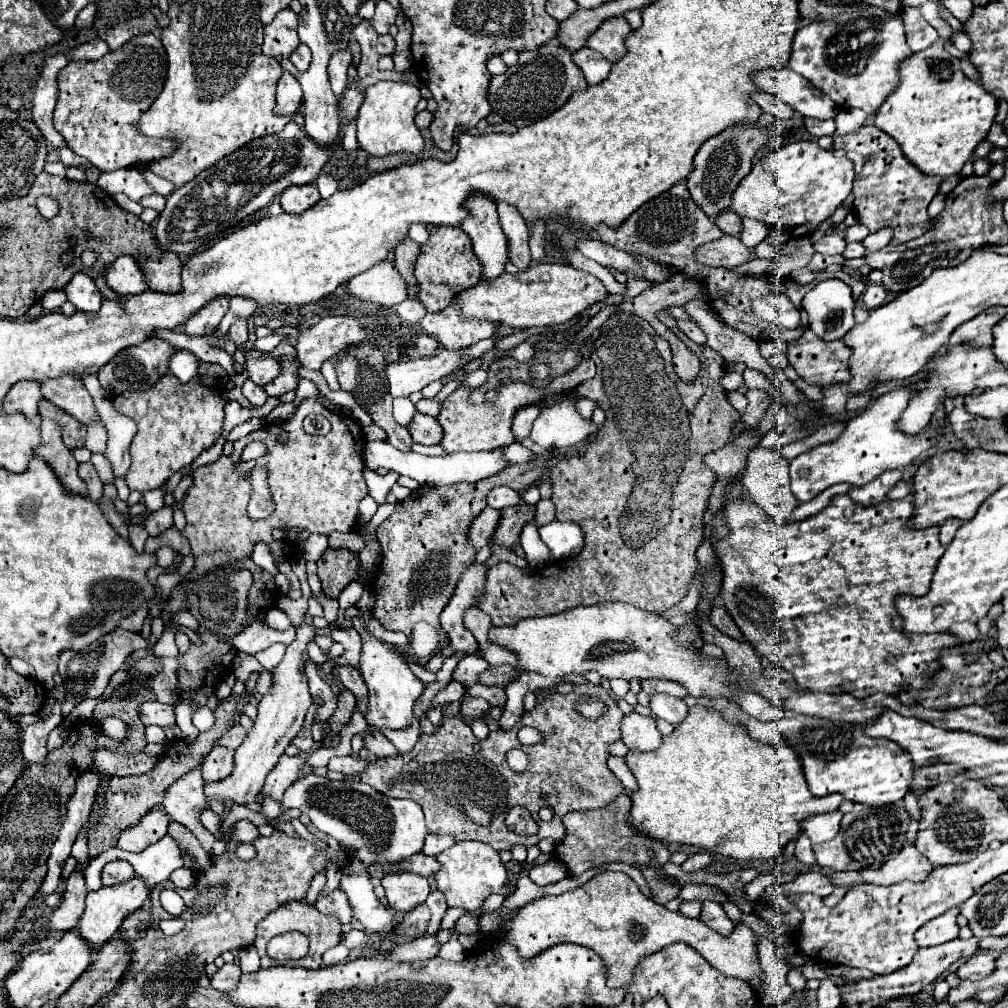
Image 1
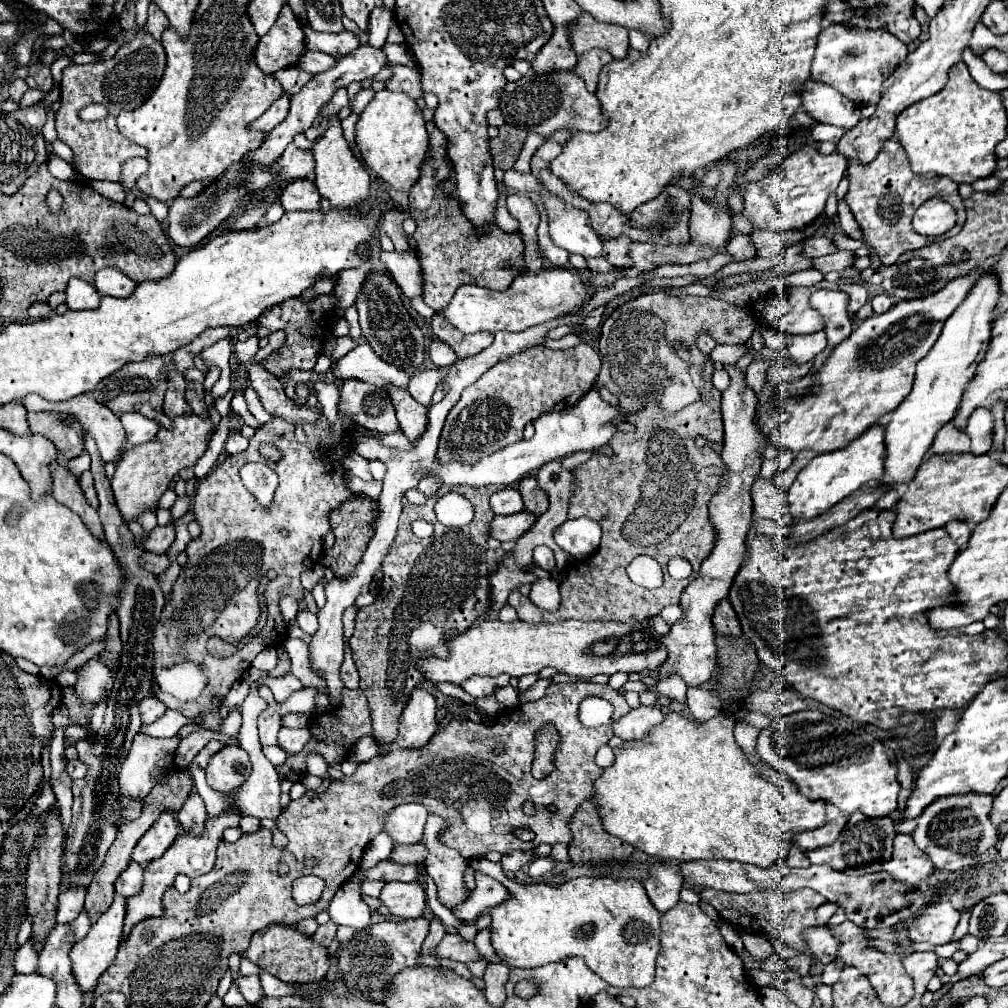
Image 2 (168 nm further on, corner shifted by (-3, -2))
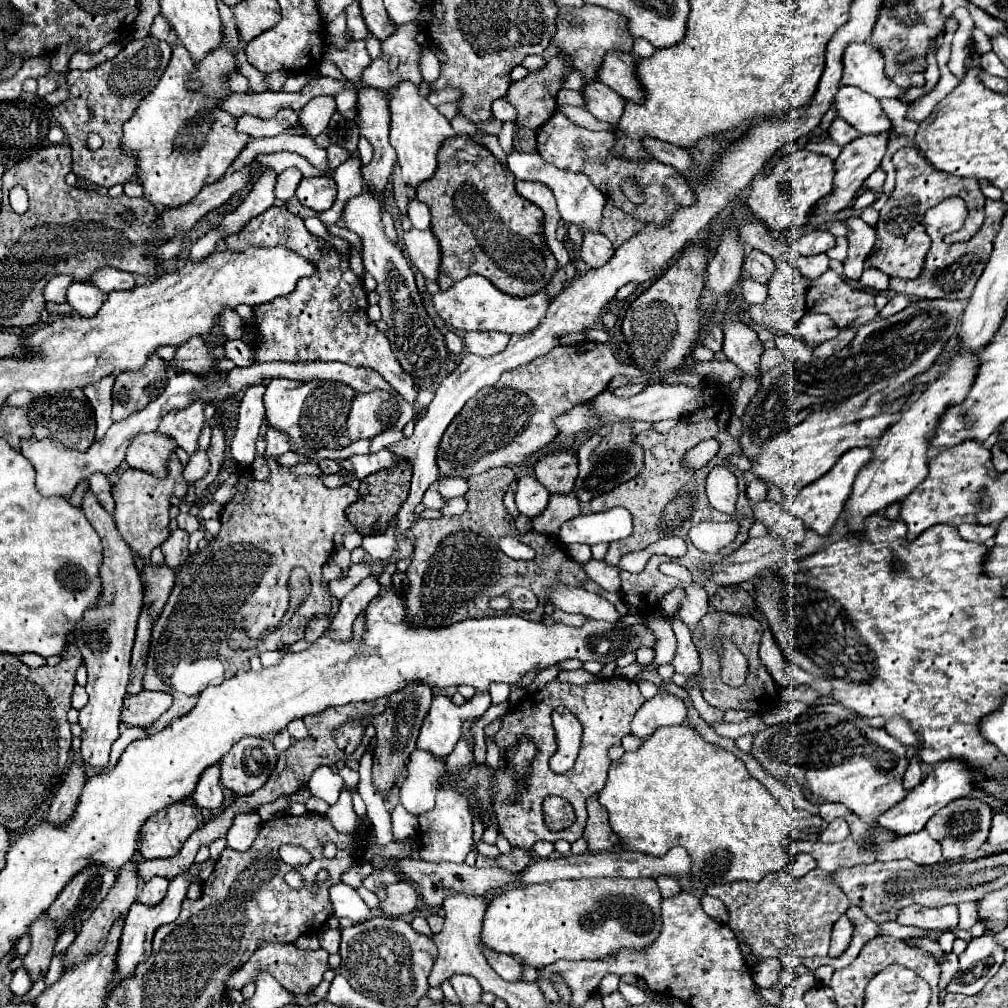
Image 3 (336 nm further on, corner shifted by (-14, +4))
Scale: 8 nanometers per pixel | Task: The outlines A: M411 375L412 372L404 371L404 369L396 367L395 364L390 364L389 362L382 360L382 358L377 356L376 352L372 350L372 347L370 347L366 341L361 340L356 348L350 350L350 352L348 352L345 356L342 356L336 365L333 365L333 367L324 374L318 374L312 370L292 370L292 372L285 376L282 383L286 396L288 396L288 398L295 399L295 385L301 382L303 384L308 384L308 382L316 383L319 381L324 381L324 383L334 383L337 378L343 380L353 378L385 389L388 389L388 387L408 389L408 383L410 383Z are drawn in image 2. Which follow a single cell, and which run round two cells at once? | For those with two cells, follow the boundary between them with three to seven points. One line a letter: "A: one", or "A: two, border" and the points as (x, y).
A: one

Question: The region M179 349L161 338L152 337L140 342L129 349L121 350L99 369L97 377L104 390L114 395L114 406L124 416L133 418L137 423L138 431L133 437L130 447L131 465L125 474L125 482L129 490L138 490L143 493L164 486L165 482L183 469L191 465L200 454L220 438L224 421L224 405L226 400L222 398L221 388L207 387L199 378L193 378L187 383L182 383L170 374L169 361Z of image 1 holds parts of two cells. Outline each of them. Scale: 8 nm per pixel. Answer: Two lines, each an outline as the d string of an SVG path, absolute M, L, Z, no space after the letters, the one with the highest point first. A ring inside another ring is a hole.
M152 337L147 341L140 342L129 349L121 350L112 358L112 361L107 362L105 366L99 369L97 377L99 384L104 390L111 395L118 396L126 392L141 392L154 386L162 375L167 375L169 371L169 361L179 349L172 346L169 342L161 340L161 338Z
M168 373L145 391L113 397L117 410L133 418L138 426L130 447L131 465L124 478L129 490L143 493L161 488L173 474L191 465L220 438L226 404L221 393L221 388L207 387L198 377L182 383Z

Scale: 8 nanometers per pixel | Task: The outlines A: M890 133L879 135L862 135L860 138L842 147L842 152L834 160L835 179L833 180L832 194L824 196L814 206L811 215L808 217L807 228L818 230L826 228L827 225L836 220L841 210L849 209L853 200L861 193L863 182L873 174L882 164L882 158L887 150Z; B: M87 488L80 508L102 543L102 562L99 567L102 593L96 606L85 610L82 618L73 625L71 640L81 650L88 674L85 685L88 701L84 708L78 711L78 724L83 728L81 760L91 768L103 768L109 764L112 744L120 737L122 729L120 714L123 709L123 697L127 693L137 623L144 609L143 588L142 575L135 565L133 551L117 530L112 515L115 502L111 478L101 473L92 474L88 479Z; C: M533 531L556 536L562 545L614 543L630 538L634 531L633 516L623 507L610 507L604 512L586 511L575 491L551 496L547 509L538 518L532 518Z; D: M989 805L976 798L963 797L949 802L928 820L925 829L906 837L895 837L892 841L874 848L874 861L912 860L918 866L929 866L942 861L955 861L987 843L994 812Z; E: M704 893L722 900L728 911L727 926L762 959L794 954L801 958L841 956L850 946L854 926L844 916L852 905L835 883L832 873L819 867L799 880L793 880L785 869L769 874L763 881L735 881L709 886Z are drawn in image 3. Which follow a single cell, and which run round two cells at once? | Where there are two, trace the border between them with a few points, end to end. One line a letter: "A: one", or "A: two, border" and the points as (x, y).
A: one
B: two, border (87, 490), (98, 502), (111, 514)
C: two, border (586, 511), (567, 519), (558, 529), (558, 536)
D: two, border (925, 828), (939, 843), (944, 860)
E: two, border (843, 915), (832, 925), (827, 948), (828, 955)

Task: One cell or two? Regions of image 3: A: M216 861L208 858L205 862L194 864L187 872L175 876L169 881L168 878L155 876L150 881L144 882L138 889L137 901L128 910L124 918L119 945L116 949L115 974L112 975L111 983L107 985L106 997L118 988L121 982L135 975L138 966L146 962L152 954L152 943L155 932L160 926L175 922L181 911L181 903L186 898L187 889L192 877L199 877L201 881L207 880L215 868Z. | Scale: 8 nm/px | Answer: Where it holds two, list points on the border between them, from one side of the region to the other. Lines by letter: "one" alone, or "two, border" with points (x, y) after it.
A: two, border (170, 881), (166, 893), (158, 904), (144, 905), (137, 901)

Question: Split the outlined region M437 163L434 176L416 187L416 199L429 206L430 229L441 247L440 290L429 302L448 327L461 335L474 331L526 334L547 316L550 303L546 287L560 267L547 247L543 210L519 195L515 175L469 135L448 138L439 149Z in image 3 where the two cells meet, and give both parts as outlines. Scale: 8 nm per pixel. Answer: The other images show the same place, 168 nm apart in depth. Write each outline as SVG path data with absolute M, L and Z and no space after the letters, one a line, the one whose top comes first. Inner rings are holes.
M469 135L448 138L439 149L437 163L434 176L416 187L416 199L429 206L430 229L441 247L440 290L449 289L452 284L469 275L485 276L501 292L517 298L526 298L546 290L560 266L547 247L543 210L519 195L515 175L501 166L487 148L476 144Z
M469 275L452 284L449 289L437 291L431 295L429 302L448 327L461 335L474 331L526 334L535 329L541 319L547 316L550 306L546 290L526 298L517 298L504 294L488 278L481 275Z

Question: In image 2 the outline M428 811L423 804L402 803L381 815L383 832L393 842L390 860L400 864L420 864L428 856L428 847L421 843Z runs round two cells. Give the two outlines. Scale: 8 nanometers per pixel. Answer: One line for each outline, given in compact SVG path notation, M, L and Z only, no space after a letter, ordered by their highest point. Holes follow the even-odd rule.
M402 803L381 815L383 832L393 842L393 847L411 847L424 837L428 811L423 804Z
M424 843L411 845L411 847L393 847L390 860L400 864L420 864L428 856L428 847Z

